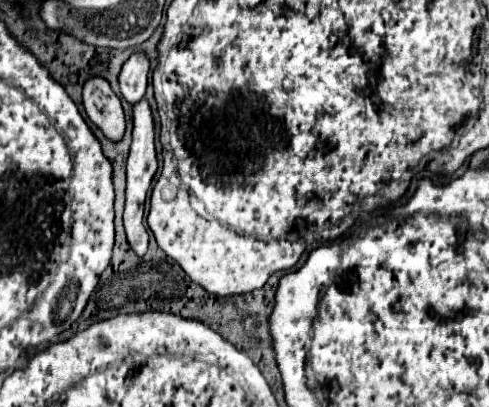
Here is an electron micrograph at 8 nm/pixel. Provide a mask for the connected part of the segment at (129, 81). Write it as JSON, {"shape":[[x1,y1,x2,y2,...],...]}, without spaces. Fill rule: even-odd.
{"shape":[[132,54,120,72,120,92,122,98,134,106,144,98,148,84,150,62,144,54]]}

